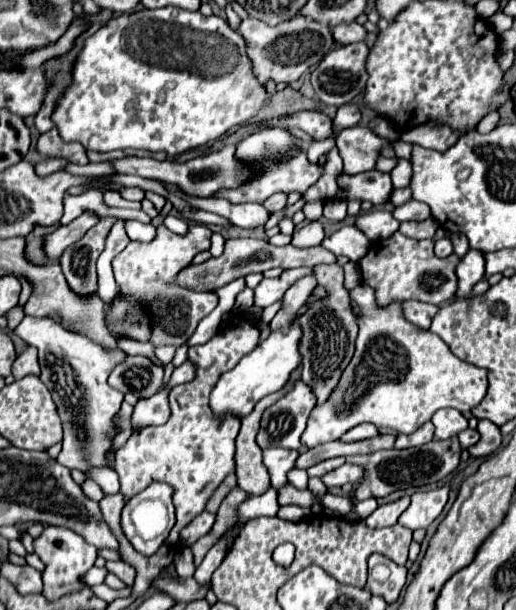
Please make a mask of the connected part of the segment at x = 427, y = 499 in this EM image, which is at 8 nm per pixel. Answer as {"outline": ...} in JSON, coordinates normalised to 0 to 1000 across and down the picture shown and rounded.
{"outline":[[[868,792],[826,808],[802,808],[795,831],[779,841],[775,854],[783,864],[806,870],[806,867],[826,867],[860,834],[868,821]]]}

